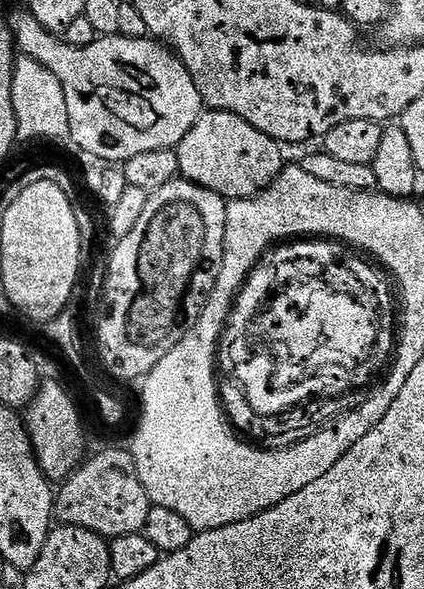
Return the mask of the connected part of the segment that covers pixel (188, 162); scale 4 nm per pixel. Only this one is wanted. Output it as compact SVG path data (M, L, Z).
M201 111L198 122L182 138L176 148L180 160L180 176L191 184L214 190L225 200L250 199L270 187L286 167L281 145L262 130L250 126L229 112Z

